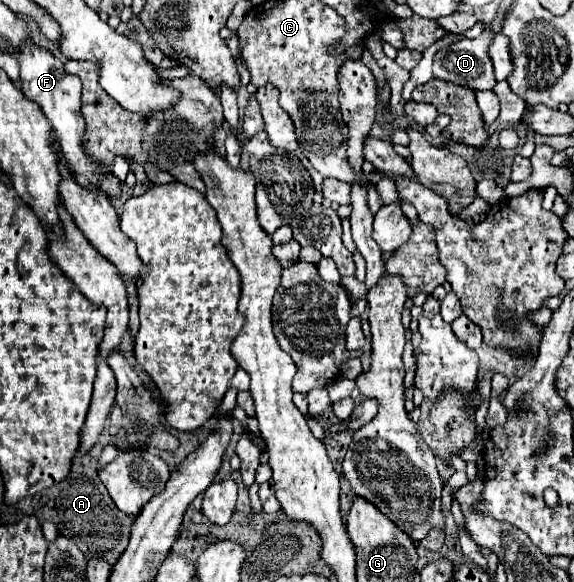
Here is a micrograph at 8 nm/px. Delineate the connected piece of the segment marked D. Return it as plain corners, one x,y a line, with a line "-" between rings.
493,33
477,39
461,39
441,51
433,61
433,75
453,85
463,85
473,91
487,91
495,87
493,63
489,57
489,45

